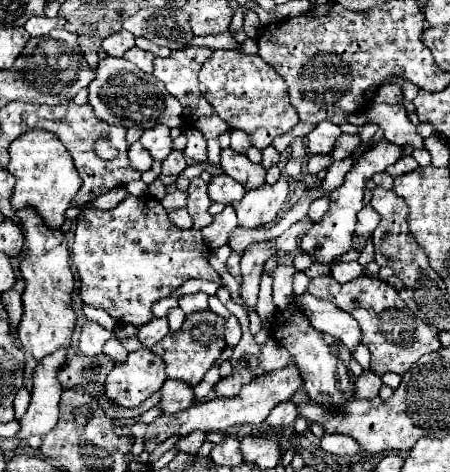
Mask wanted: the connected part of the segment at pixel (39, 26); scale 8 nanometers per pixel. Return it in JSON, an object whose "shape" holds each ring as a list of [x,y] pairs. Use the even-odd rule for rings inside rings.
{"shape":[[[31,17],[27,23],[25,23],[25,29],[31,37],[43,37],[47,35],[51,29],[55,27],[63,27],[65,21],[61,17],[55,17],[55,19],[49,19],[49,17]]]}

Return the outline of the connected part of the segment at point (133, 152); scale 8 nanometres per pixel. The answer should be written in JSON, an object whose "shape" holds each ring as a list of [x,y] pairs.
{"shape":[[[133,143],[129,147],[129,163],[133,169],[137,169],[139,173],[145,173],[145,169],[151,169],[151,163],[153,163],[153,157],[149,155],[147,149],[141,147],[141,143]]]}

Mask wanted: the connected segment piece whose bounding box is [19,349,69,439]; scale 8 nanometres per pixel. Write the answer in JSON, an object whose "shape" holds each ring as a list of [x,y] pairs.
{"shape":[[[57,349],[55,353],[43,357],[33,373],[33,391],[31,391],[31,403],[27,413],[19,419],[21,431],[19,439],[27,439],[31,435],[45,435],[53,429],[59,415],[59,397],[63,393],[63,387],[57,379],[63,363],[67,361],[69,351]]]}

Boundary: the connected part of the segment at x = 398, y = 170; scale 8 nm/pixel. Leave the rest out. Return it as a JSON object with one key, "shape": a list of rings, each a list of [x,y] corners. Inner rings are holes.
{"shape":[[[403,155],[397,163],[393,163],[393,165],[389,165],[389,173],[393,175],[393,177],[397,177],[397,175],[403,175],[403,173],[409,173],[409,171],[415,171],[419,167],[419,163],[411,157],[411,155]]]}

